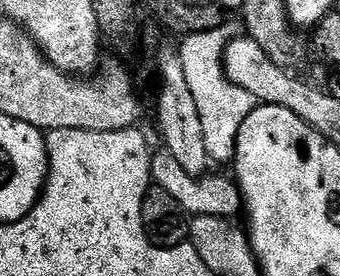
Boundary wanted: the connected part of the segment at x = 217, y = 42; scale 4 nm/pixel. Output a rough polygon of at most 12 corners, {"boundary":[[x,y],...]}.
{"boundary":[[228,27],[179,52],[210,161],[237,154],[259,101],[225,77]]}

